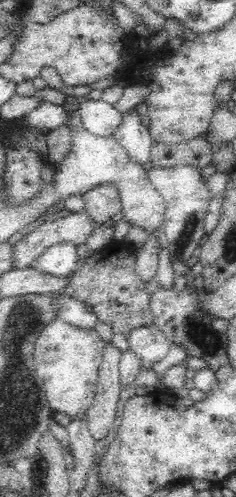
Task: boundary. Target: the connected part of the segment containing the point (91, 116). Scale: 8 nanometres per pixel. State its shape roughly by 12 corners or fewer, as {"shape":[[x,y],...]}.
{"shape":[[82,99],[85,129],[112,135],[123,113],[102,99]]}

